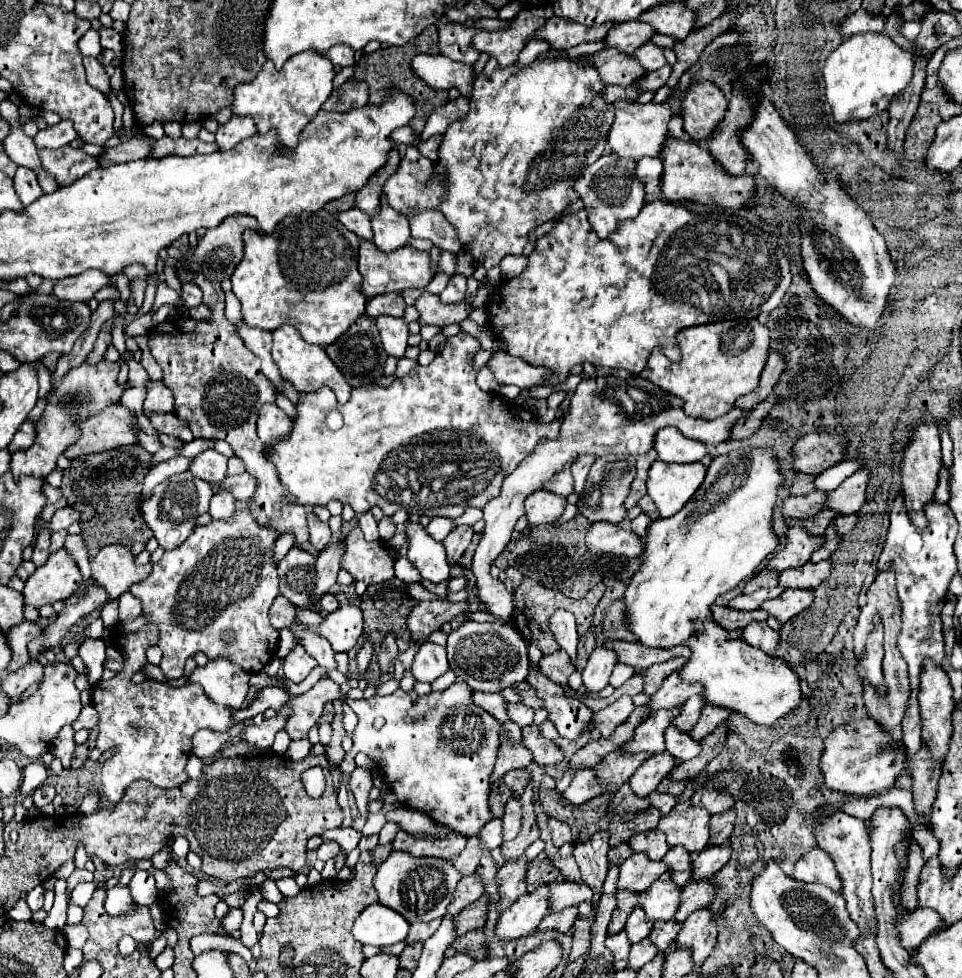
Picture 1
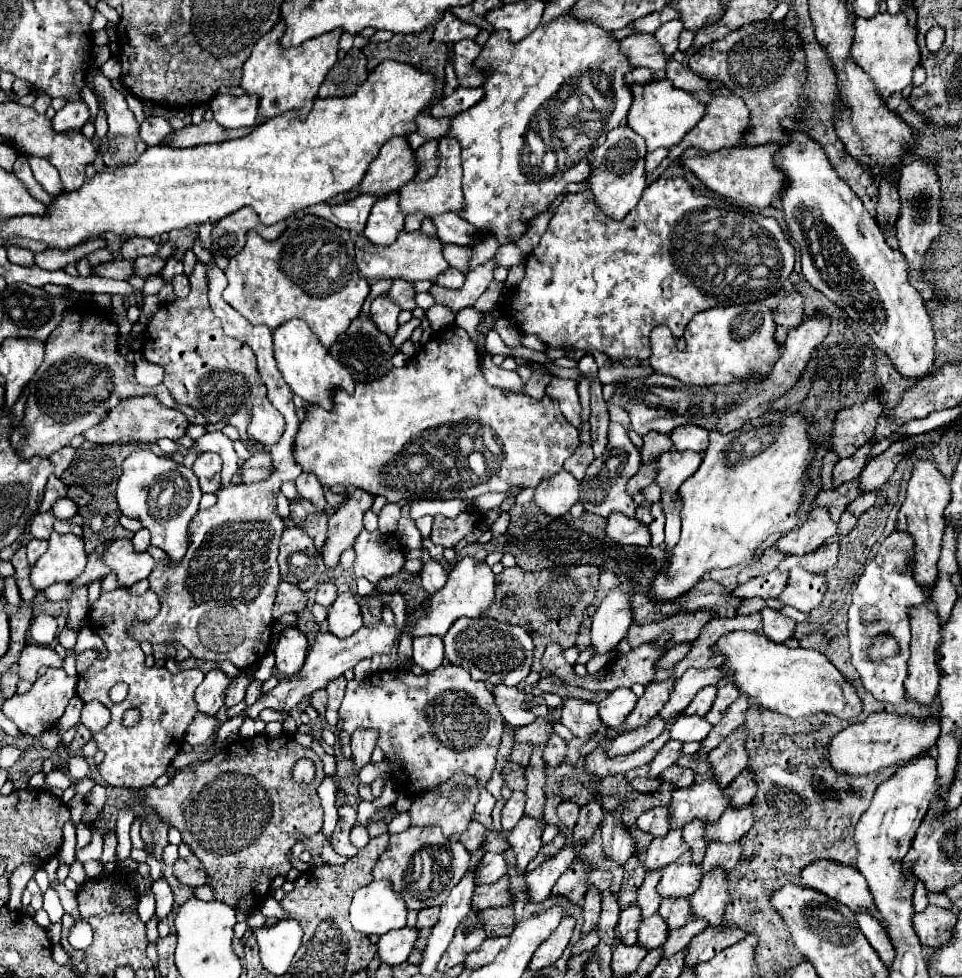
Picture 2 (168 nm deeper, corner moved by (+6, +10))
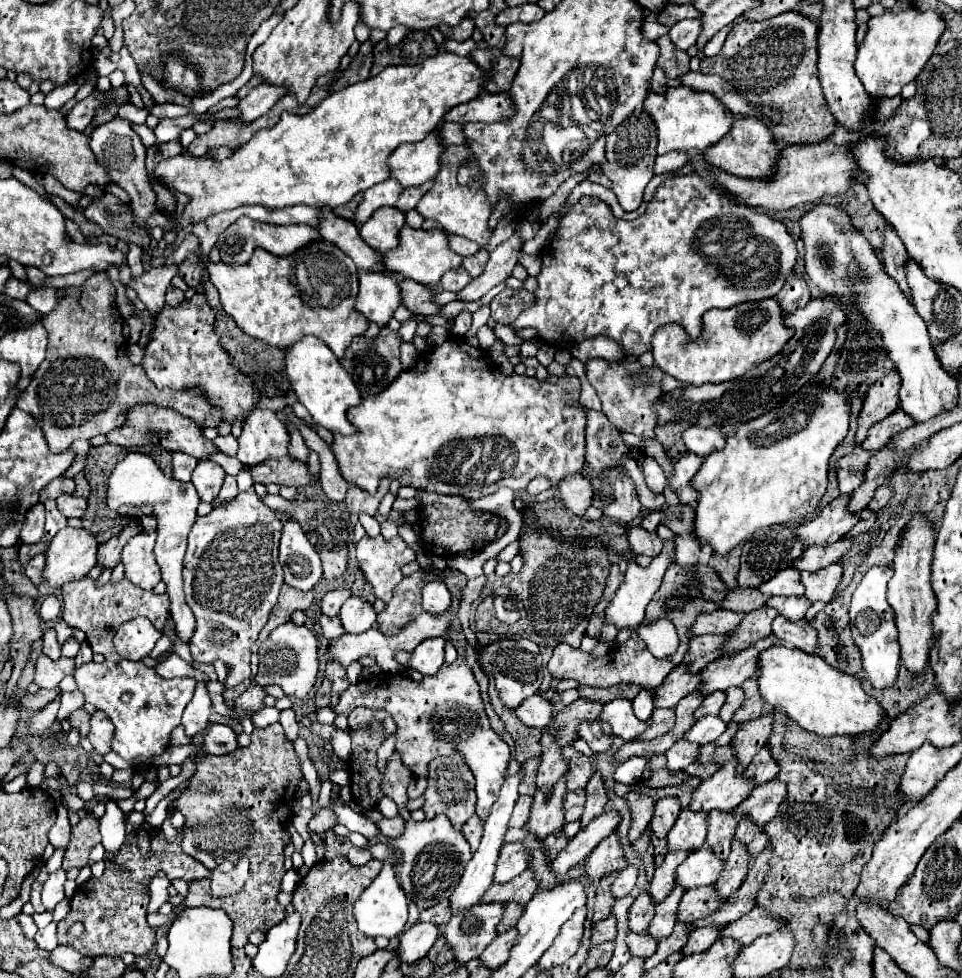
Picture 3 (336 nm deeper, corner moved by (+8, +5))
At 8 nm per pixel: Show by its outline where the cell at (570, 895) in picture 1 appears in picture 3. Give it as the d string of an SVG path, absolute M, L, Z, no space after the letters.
M634 865L626 867L624 871L620 871L618 877L616 877L616 881L614 881L614 885L612 885L614 897L626 897L634 889L636 879L638 879L638 869Z

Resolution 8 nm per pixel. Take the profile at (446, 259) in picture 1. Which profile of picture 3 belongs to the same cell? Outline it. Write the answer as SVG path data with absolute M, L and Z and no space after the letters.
M478 251L474 257L466 257L464 259L464 269L472 275L472 277L480 277L484 273L484 267L486 267L486 261L488 261L488 253L486 251Z

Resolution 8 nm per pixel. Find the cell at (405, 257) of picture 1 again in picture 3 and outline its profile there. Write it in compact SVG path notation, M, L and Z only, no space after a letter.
M404 225L402 233L400 233L400 247L392 249L390 253L384 253L384 257L386 257L386 267L392 273L398 273L406 279L418 281L428 287L436 285L440 281L442 273L462 265L462 257L450 249L448 235L440 227L436 227L432 231L424 231L424 229L412 229L412 227Z

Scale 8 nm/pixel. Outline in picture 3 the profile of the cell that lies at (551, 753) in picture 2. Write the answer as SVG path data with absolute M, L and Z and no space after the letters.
M572 745L562 747L562 753L570 761L570 765L568 765L568 773L570 773L568 791L584 791L588 781L590 781L590 777L592 777L592 773L594 773L588 757L578 753Z

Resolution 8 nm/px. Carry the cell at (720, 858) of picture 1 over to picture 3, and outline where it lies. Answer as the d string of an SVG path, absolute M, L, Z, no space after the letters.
M772 779L764 785L754 787L752 795L742 805L738 805L738 811L752 817L756 825L764 827L768 821L776 817L784 799L786 799L786 783Z

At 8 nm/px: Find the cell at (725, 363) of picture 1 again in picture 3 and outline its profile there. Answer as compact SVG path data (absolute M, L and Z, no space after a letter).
M776 297L762 301L746 301L730 309L712 309L706 313L706 329L698 339L688 337L678 323L666 323L654 333L652 353L660 369L688 385L724 383L744 375L748 369L774 357L792 337L792 329L784 325L784 311Z

